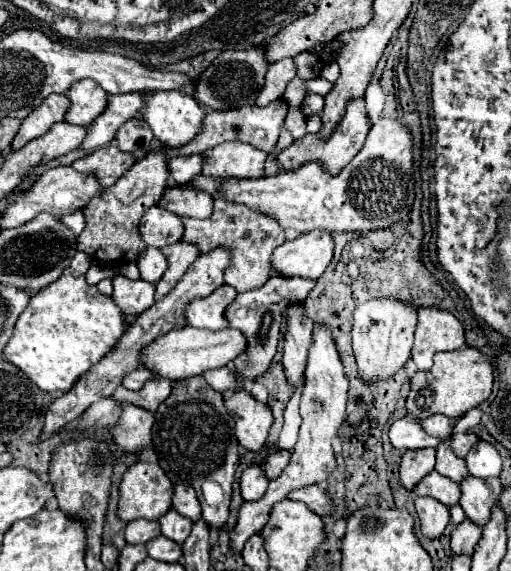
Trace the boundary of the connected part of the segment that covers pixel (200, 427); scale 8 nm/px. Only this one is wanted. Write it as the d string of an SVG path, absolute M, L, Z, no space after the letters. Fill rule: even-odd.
M202 375L188 377L172 383L172 393L156 411L156 421L152 425L154 453L158 465L164 469L172 483L192 485L198 493L202 505L202 517L210 523L212 529L220 529L228 519L232 481L238 467L238 441L232 435L232 415L224 407L224 399L214 391ZM216 481L224 489L224 501L220 507L212 507L202 497L202 483Z

